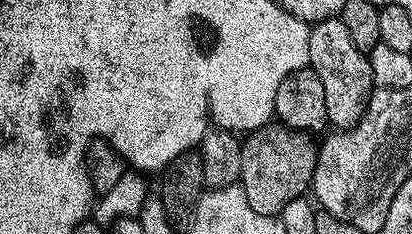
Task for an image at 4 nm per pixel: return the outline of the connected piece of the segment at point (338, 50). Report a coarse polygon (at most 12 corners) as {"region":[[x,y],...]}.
{"region":[[338,16],[311,25],[309,68],[339,131],[373,92],[368,54]]}

